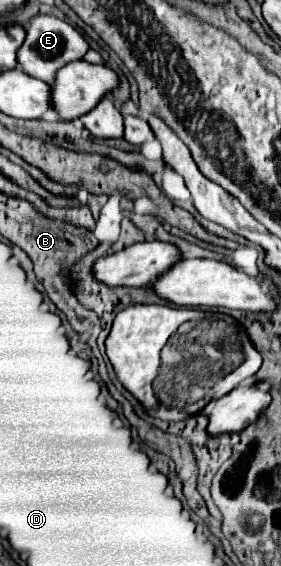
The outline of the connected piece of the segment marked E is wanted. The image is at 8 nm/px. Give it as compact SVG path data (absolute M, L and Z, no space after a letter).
M35 16L31 18L31 24L27 28L27 38L23 46L17 52L17 60L23 72L47 84L53 84L53 76L57 74L59 68L63 68L69 62L81 60L87 52L89 52L89 42L71 24L53 16Z

